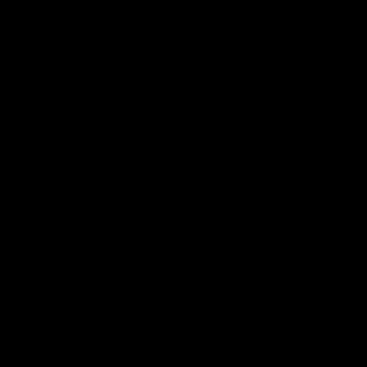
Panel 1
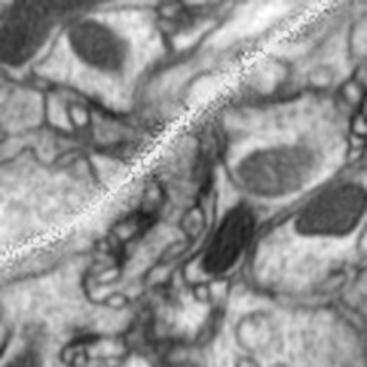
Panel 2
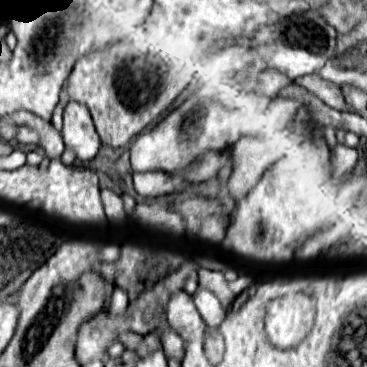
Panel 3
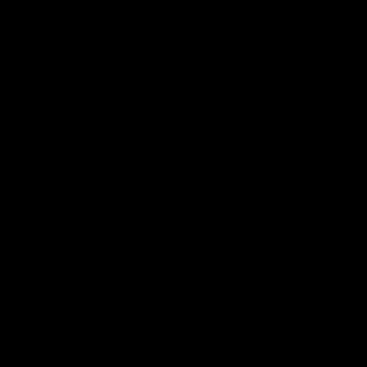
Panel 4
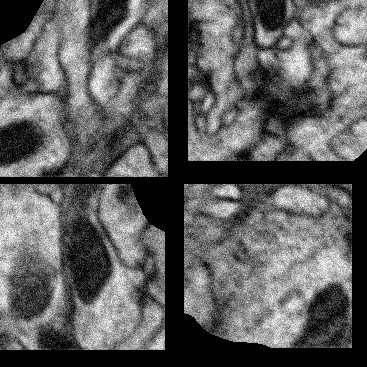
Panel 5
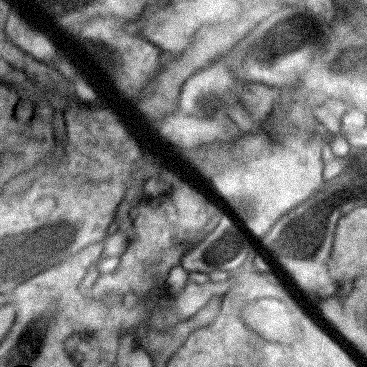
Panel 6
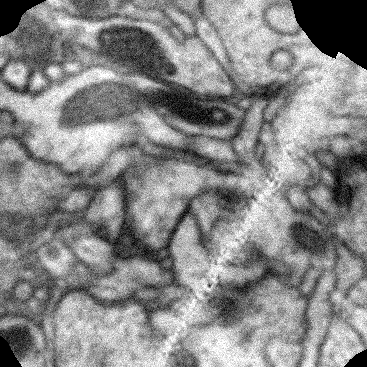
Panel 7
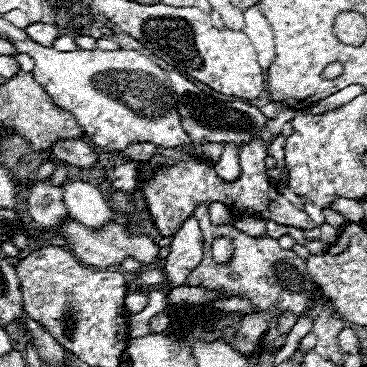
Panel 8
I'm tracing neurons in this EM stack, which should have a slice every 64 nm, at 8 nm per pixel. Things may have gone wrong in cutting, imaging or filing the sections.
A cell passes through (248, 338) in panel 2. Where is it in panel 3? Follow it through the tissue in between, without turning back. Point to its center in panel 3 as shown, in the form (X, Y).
(287, 322)

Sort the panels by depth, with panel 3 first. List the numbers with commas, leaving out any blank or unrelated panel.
3, 6, 5, 2, 8, 7

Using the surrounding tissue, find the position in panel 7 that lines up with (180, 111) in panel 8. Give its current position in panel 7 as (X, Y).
(160, 109)

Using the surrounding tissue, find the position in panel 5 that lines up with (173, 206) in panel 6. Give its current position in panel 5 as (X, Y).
(206, 24)

